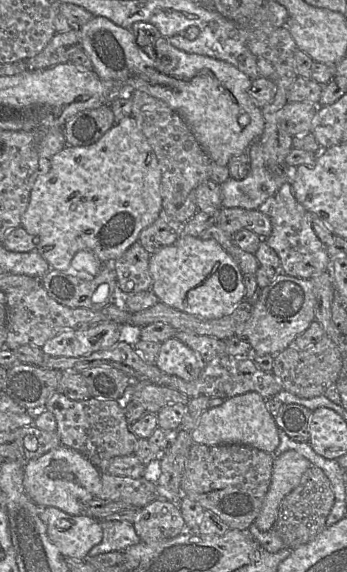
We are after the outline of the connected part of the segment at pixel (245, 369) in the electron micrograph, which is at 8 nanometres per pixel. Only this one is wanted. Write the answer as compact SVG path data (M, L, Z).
M226 355L215 358L205 366L199 377L194 381L188 382L179 377L164 374L158 379L158 385L178 390L190 398L205 396L208 398L229 399L247 392L256 392L265 400L268 400L283 391L280 380L272 372L260 370L251 356L235 358Z

